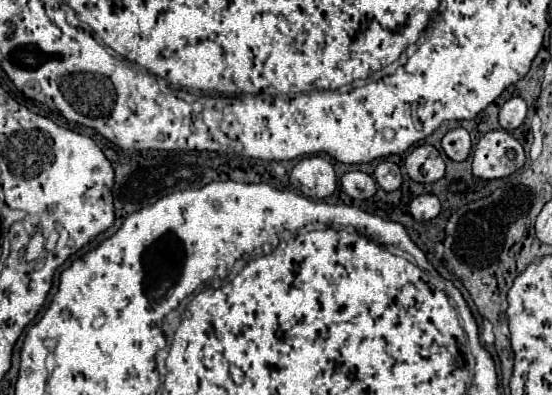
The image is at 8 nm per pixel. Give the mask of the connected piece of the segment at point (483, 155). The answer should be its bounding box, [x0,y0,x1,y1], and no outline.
[473,129,525,179]

